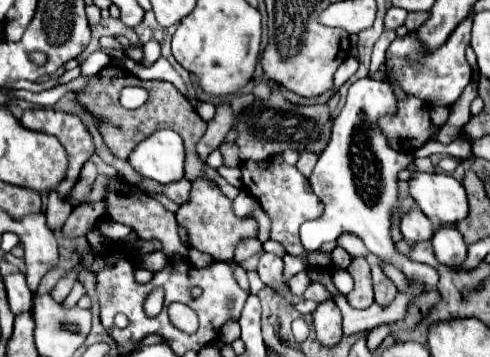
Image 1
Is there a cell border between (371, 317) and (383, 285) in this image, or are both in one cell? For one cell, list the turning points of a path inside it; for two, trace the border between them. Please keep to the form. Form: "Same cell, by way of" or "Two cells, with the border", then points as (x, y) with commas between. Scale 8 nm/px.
Two cells, with the border (375, 303), (378, 306), (381, 306), (382, 308), (388, 307), (389, 305), (391, 305), (393, 301), (395, 301), (397, 295), (399, 294), (399, 291)

